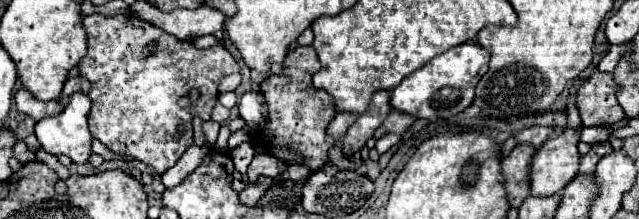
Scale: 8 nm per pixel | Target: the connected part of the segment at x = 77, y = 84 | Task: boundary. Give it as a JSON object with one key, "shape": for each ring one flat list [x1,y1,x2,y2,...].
{"shape":[[76,76,76,78,68,78,68,82,66,82,64,88,62,88,62,94,60,94,58,102,60,102,60,104,66,104,68,98,70,98,70,94,74,94,74,92,82,92,82,94,86,94,88,90,90,90,90,82,88,82,86,78,80,78,80,76]]}

